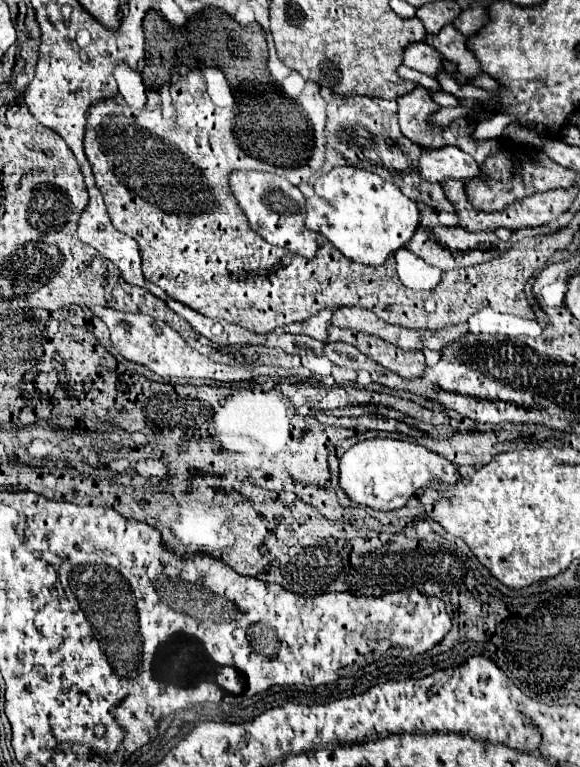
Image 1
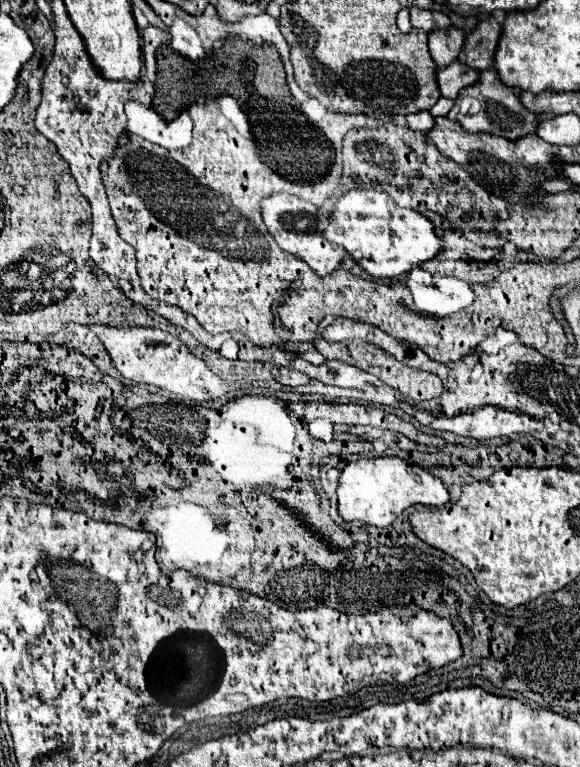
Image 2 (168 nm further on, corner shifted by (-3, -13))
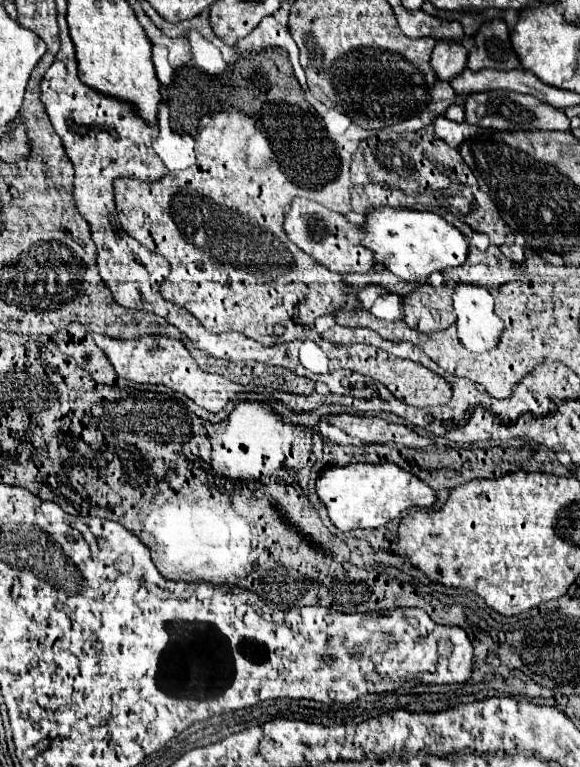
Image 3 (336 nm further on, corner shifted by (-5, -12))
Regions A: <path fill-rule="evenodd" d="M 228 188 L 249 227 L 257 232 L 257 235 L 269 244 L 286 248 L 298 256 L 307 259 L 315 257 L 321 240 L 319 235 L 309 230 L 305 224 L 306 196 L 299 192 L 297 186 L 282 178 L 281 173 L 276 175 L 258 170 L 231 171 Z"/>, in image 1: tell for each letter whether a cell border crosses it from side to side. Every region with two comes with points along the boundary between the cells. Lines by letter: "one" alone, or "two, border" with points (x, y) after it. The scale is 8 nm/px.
A: one

